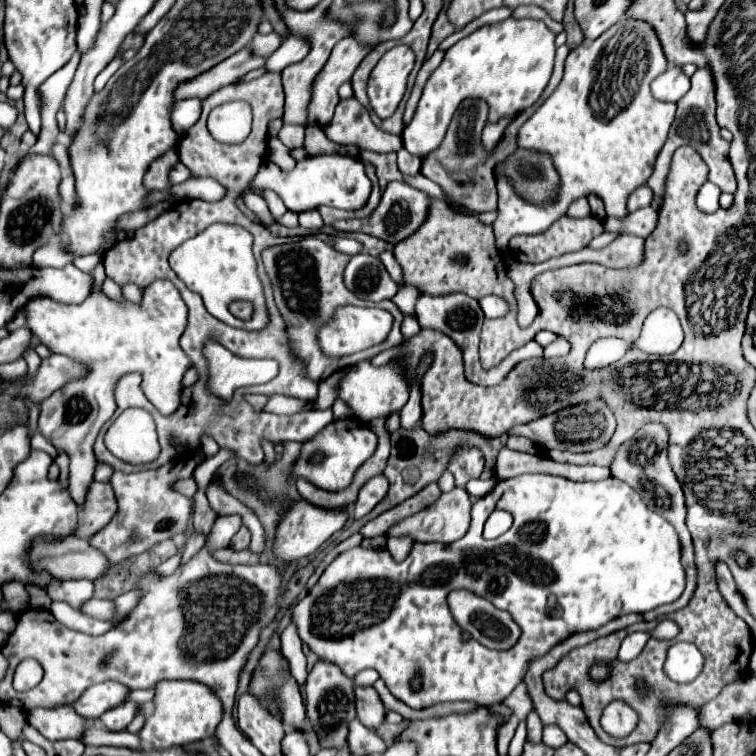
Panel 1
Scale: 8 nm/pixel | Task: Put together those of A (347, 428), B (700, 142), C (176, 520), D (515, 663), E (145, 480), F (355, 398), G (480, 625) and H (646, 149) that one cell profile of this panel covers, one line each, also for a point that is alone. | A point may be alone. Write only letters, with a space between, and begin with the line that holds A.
A
B
C E
D
F
G
H

